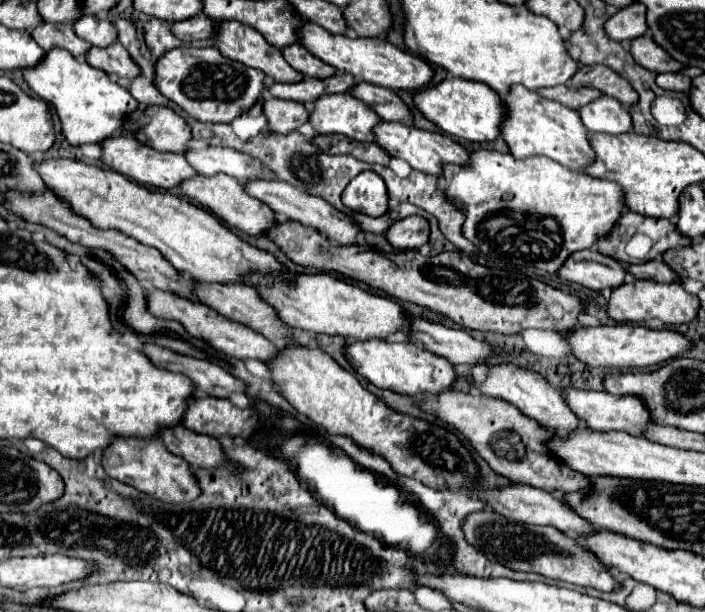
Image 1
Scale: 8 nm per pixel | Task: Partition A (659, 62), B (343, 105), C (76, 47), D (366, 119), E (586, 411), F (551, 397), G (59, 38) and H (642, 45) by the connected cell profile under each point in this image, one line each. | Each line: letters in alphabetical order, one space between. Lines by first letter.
A H
B D
C G
E
F

